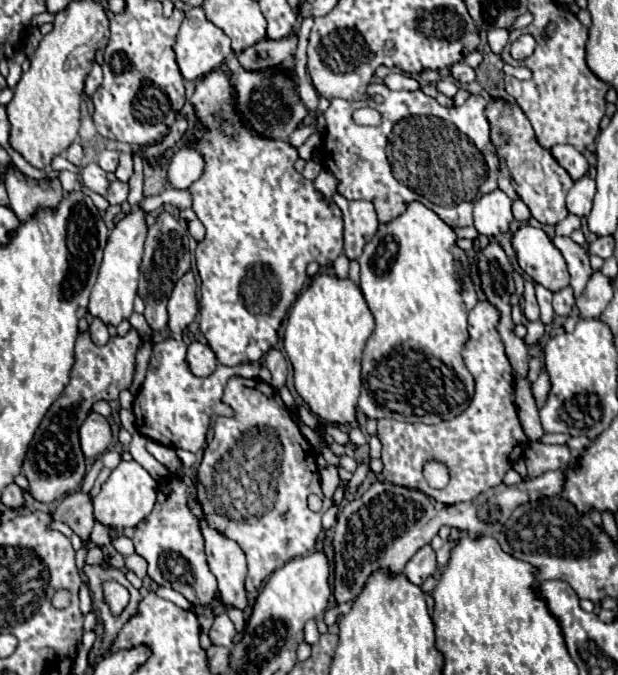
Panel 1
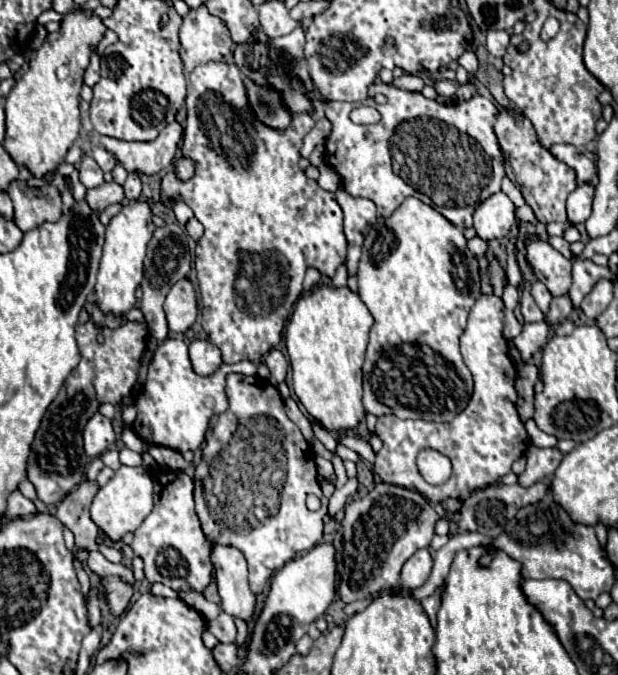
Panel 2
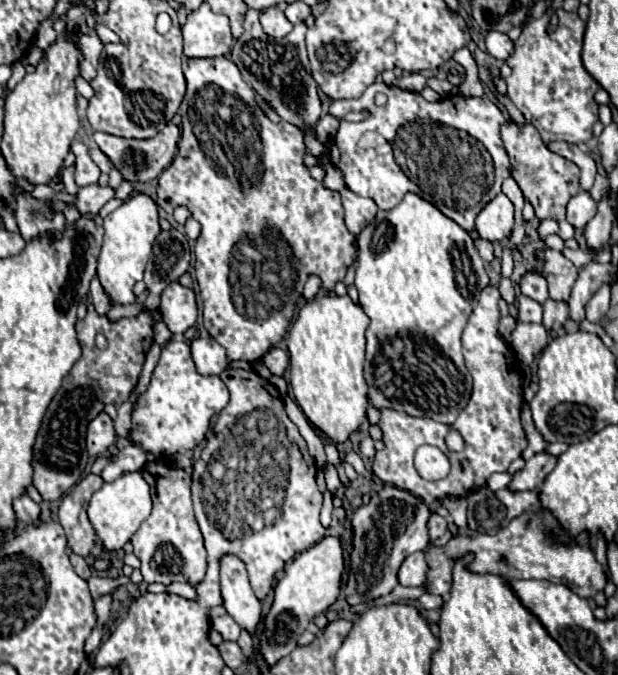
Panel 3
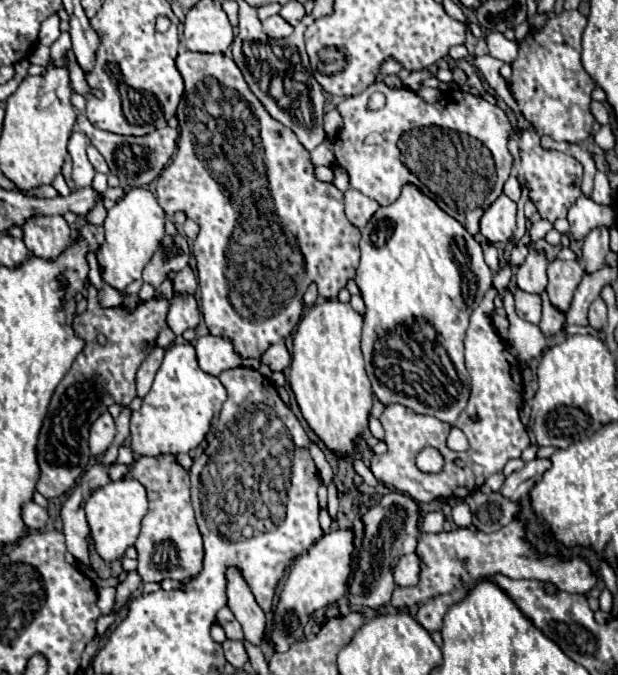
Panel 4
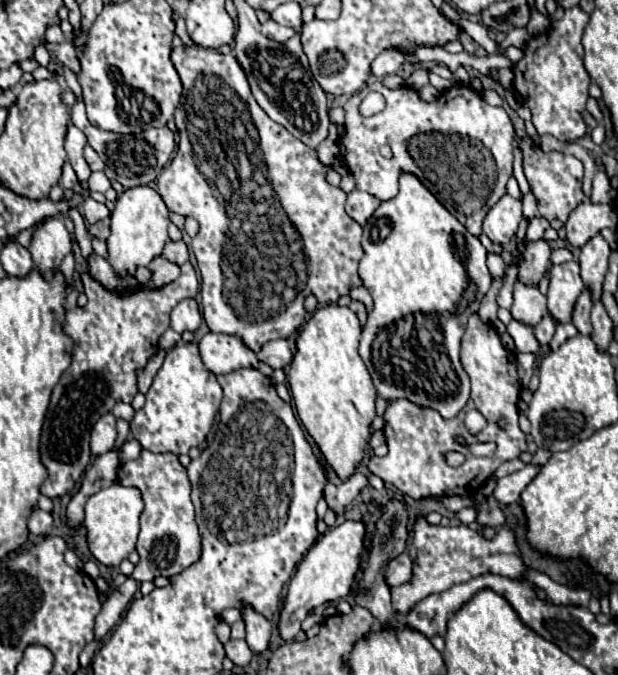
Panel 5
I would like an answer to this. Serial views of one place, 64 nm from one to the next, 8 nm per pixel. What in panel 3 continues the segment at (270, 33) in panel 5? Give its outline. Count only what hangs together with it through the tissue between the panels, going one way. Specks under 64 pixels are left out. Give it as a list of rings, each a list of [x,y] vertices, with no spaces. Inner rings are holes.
[[[266,8],[264,14],[260,14],[260,24],[264,28],[264,32],[272,38],[284,38],[286,34],[292,32],[292,22],[286,20],[284,12],[278,8]]]

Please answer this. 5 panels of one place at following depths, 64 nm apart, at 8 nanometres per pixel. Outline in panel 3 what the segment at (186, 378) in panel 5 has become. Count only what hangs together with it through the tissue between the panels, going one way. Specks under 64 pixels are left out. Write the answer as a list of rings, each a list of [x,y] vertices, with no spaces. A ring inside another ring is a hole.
[[[170,340],[162,346],[160,362],[152,374],[148,390],[138,398],[138,408],[132,412],[130,442],[118,453],[118,460],[101,472],[104,482],[112,482],[126,474],[140,470],[147,456],[170,456],[194,450],[210,428],[210,418],[228,404],[228,388],[218,376],[198,374],[188,342]]]

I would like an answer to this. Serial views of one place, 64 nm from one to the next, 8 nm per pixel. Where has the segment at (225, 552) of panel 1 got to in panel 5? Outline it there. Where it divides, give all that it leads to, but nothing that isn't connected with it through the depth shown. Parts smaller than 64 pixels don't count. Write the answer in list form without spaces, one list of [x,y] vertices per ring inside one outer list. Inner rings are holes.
[[[244,608],[242,618],[246,622],[246,642],[250,650],[256,654],[264,654],[268,650],[272,634],[270,622],[264,620],[264,616],[260,616],[258,612],[252,612],[252,608]]]

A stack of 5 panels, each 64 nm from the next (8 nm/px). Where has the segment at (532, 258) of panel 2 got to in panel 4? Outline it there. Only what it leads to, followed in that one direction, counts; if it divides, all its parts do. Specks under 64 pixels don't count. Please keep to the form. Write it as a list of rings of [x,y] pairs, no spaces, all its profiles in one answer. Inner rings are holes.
[[[554,260],[548,266],[548,282],[550,282],[550,302],[554,308],[558,308],[560,312],[568,312],[572,296],[580,284],[584,276],[584,268],[572,260],[572,262],[564,262],[564,260]]]

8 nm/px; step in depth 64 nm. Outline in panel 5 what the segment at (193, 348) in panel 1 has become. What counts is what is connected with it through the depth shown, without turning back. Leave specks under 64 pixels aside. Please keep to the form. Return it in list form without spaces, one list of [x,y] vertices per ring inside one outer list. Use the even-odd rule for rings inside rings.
[[[208,332],[200,340],[204,366],[214,374],[230,374],[240,368],[258,368],[256,354],[242,342],[240,336]]]

